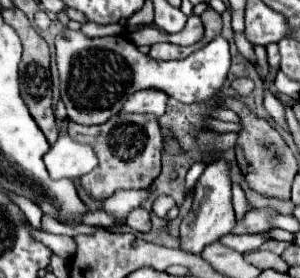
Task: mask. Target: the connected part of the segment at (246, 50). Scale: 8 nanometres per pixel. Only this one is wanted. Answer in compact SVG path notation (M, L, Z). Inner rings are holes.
M234 33L234 41L238 51L248 60L256 63L256 55L253 51L253 45L244 37L244 33Z

